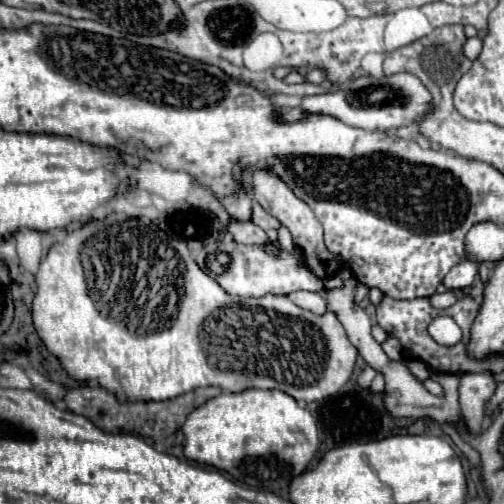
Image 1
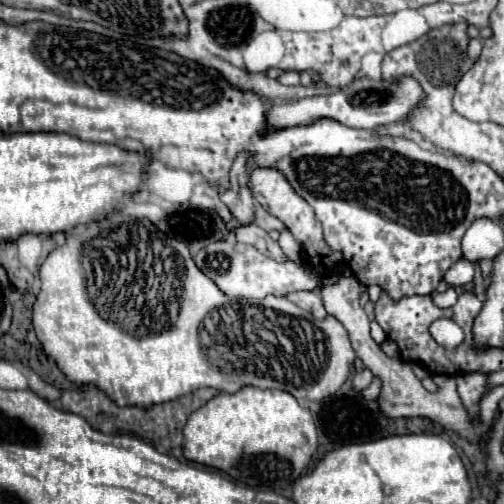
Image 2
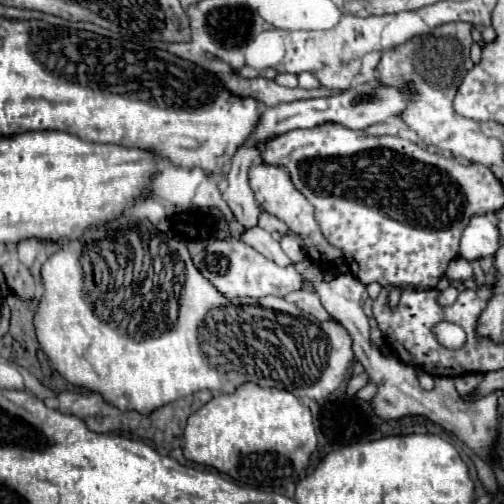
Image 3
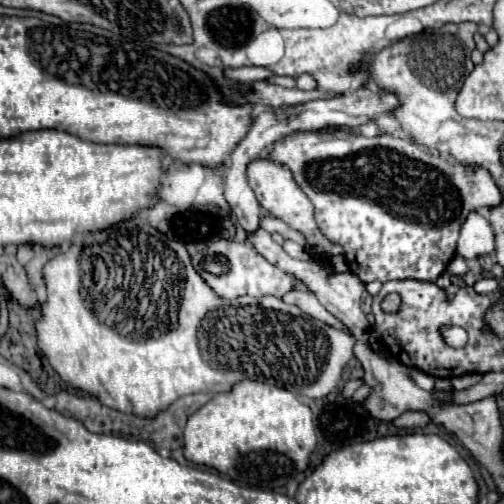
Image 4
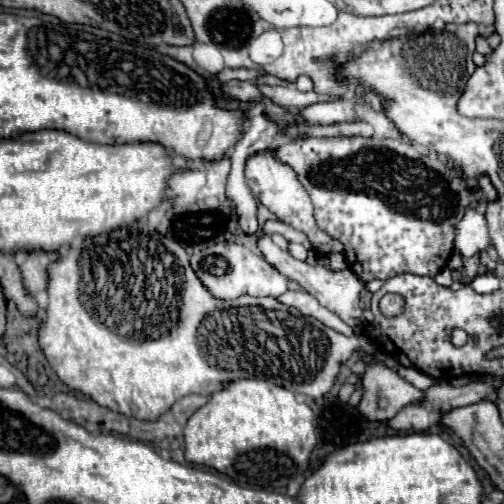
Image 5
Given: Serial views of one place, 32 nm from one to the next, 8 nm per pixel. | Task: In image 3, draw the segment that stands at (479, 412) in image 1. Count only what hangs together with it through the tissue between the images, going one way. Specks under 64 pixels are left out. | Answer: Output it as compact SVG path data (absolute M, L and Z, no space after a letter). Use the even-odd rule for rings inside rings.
M464 374L464 376L456 376L454 378L454 384L456 384L456 390L464 396L468 396L482 380L482 374Z

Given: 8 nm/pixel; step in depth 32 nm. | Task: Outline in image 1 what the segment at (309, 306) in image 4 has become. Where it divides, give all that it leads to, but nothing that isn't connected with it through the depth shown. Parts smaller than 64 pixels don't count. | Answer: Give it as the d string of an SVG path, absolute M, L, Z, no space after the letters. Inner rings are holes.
M292 292L290 296L288 296L296 306L300 306L300 308L304 308L304 310L310 310L310 312L314 312L314 314L318 314L318 316L322 316L324 312L326 312L326 300L322 298L322 294L320 292Z

